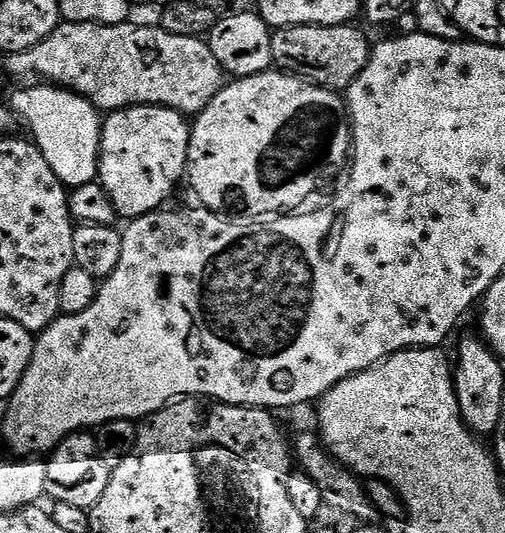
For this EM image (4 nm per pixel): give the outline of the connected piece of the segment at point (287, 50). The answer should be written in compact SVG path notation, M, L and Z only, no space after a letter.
M298 25L272 32L272 62L279 70L298 75L331 91L343 92L366 69L372 56L373 40L368 40L356 25Z

